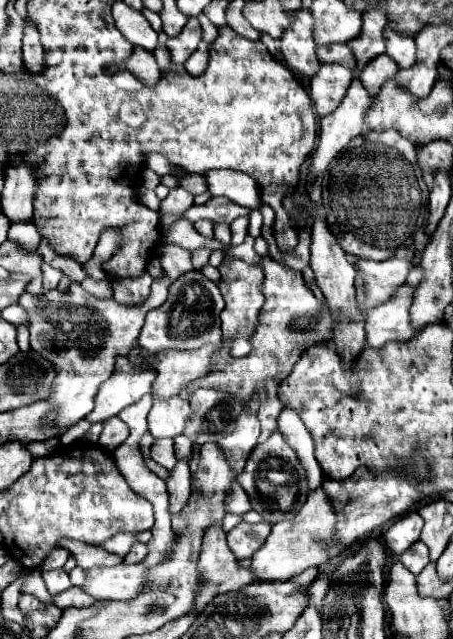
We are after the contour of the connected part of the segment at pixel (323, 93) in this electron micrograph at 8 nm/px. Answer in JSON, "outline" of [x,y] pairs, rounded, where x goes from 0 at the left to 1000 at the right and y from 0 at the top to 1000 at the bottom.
{"outline":[[[717,99],[682,124],[682,149],[695,161],[695,174],[704,183],[722,180],[753,161],[753,149],[762,149],[762,136],[770,136],[770,124],[779,124],[779,111],[748,99]]]}

